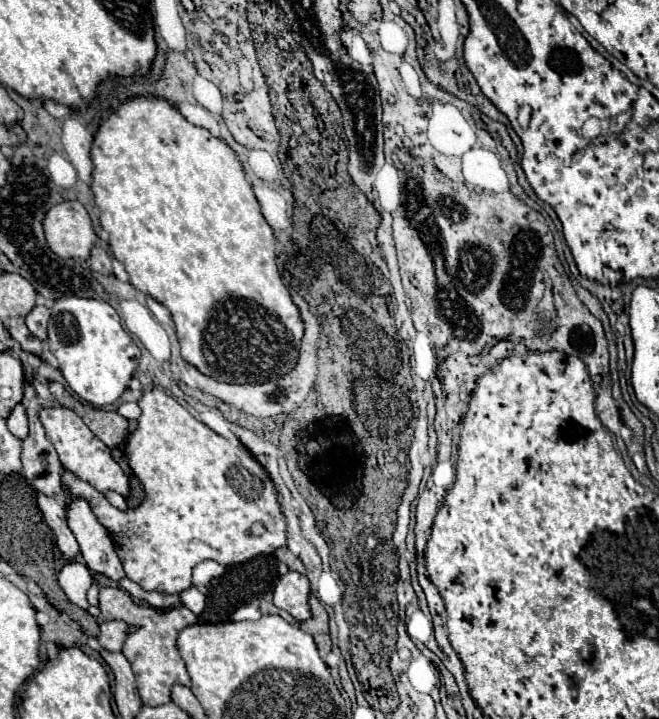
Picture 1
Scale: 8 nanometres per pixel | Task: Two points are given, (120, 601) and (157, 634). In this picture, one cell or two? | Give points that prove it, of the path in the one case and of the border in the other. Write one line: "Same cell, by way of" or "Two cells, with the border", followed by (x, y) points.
Same cell, by way of (150, 626)

